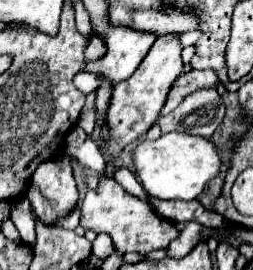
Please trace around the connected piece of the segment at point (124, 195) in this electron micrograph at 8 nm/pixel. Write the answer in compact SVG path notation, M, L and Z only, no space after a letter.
M101 177L96 189L89 189L83 204L81 204L81 226L91 228L97 234L105 232L113 238L113 244L117 252L141 252L149 254L153 250L167 248L171 240L179 236L179 230L173 222L163 220L155 214L155 210L149 206L149 202L129 194L113 178Z

